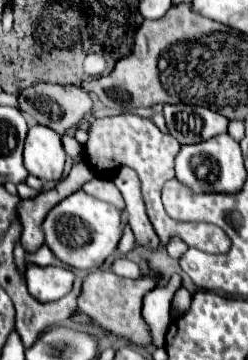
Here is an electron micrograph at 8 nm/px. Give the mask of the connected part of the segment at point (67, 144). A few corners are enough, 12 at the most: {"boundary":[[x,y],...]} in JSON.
{"boundary":[[61,135],[63,149],[73,163],[79,161],[81,145],[71,135]]}

